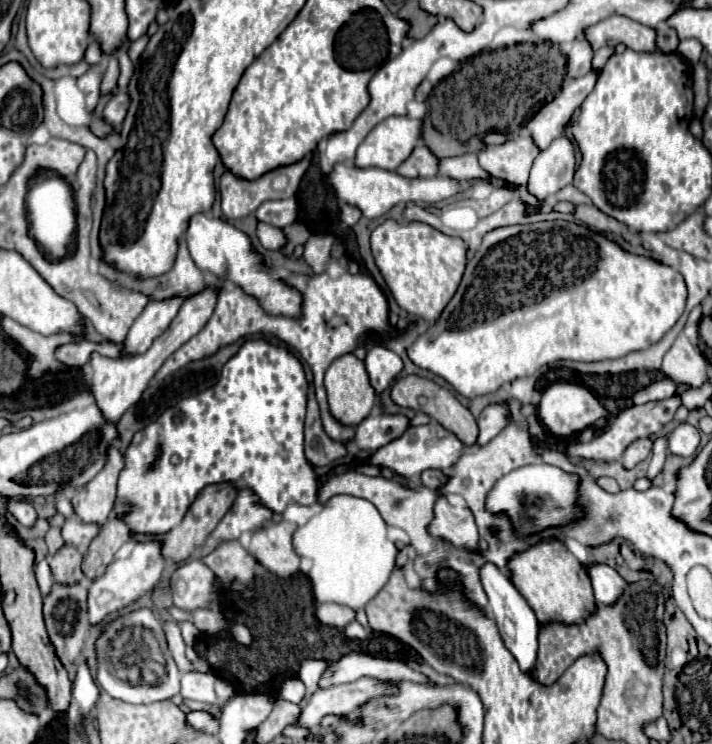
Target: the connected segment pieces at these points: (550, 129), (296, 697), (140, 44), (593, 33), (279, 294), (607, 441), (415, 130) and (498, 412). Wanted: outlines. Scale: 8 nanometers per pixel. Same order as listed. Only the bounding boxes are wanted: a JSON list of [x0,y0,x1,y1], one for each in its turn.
[[527,69,599,149],[279,677,305,703],[128,35,149,62],[585,15,661,53],[185,213,301,317],[567,395,681,461],[357,117,421,171],[477,403,513,445]]

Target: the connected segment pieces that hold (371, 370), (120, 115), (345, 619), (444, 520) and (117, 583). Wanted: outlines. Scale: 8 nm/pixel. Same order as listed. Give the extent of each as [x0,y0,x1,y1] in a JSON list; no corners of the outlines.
[[365,345,403,393],[103,91,129,129],[315,603,353,630],[427,491,479,551],[87,539,169,623]]

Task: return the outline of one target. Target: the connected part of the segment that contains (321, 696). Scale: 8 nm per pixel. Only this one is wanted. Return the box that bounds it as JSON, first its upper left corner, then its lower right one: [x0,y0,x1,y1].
[299,677,399,727]

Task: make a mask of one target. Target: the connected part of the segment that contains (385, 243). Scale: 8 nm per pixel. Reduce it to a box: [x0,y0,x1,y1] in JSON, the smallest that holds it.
[371,219,467,323]

